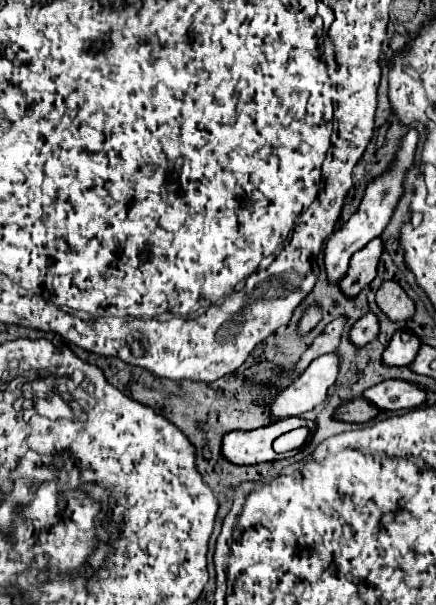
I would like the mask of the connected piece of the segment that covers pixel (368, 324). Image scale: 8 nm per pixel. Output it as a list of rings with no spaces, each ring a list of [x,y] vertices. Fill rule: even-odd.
[[[369,311],[367,315],[363,315],[363,317],[353,325],[353,329],[351,329],[351,333],[349,333],[351,341],[353,341],[357,347],[363,347],[363,345],[371,343],[373,339],[377,339],[377,335],[379,335],[379,319],[377,319],[377,315],[371,313],[371,311]]]

